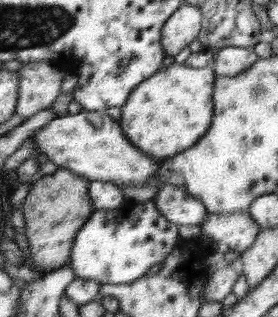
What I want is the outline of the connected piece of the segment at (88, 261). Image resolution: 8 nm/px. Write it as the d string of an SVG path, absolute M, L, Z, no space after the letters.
M154 198L144 203L139 203L135 199L128 199L118 208L110 210L95 209L90 218L84 222L84 226L78 230L68 265L77 274L77 278L83 280L96 280L101 284L129 284L142 279L142 276L158 262L163 262L170 252L173 252L174 244L178 242L178 226L162 216L158 211Z

